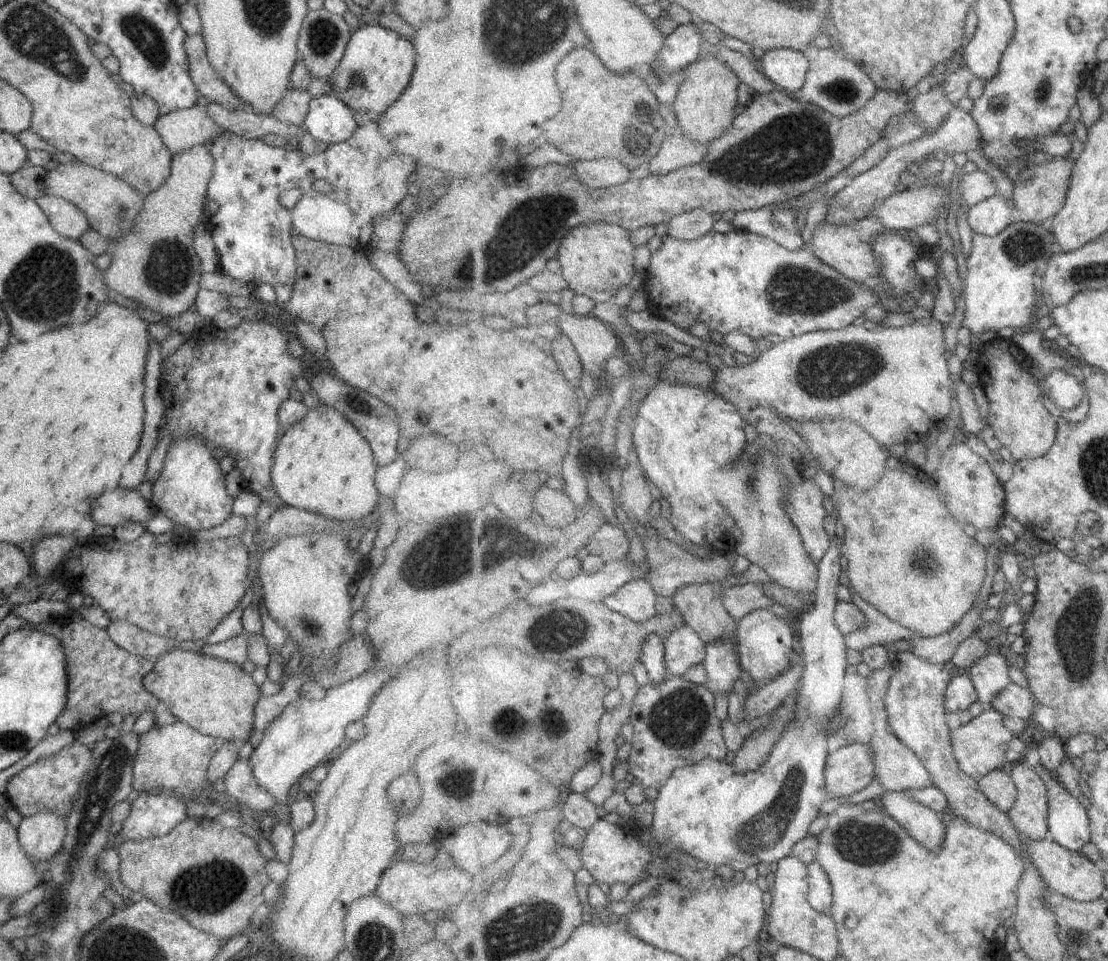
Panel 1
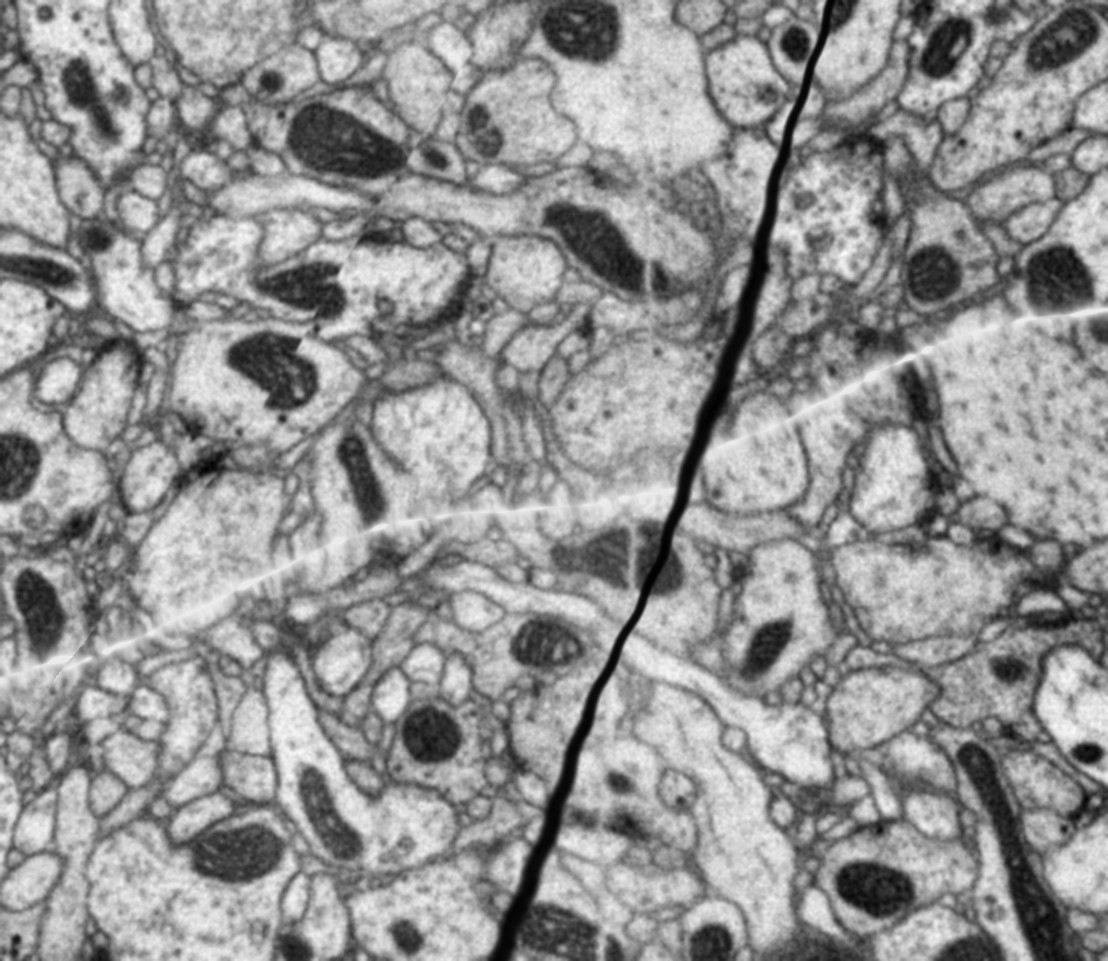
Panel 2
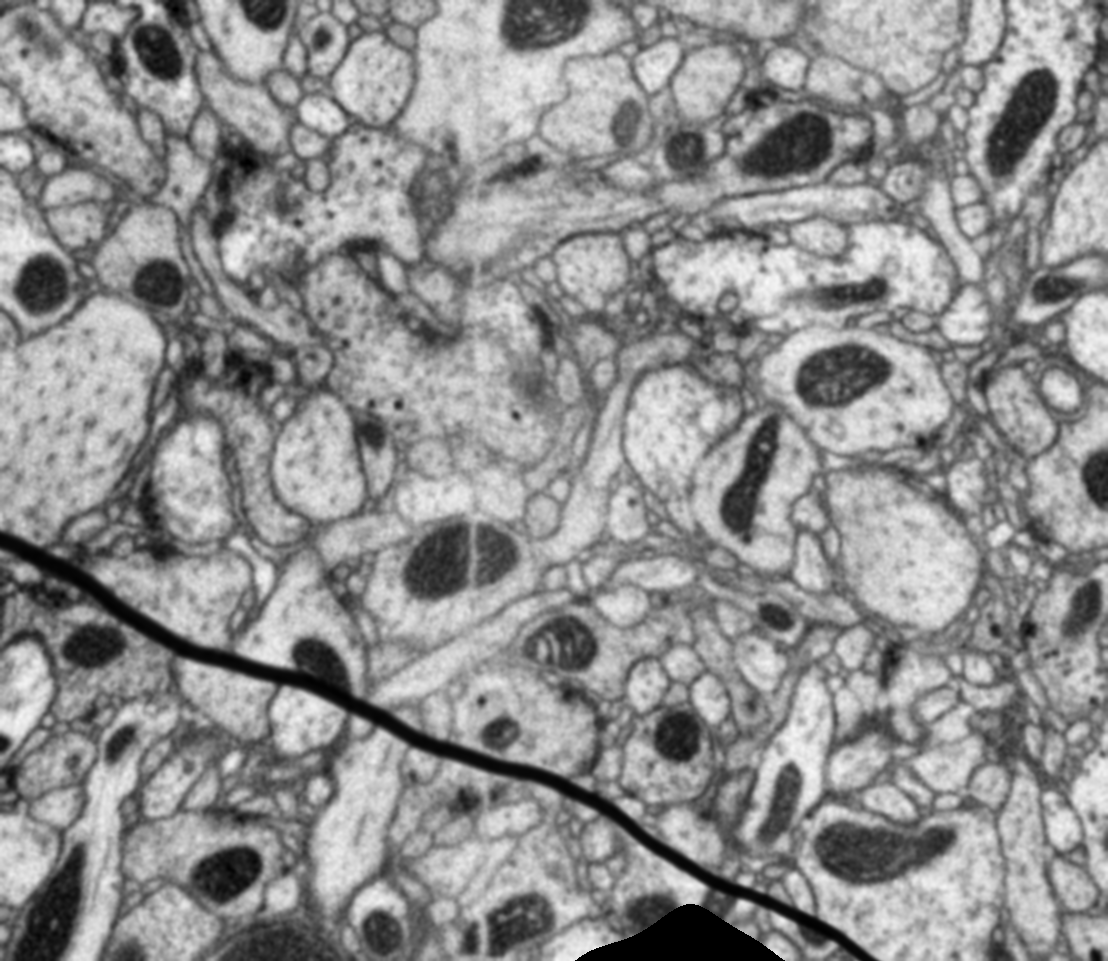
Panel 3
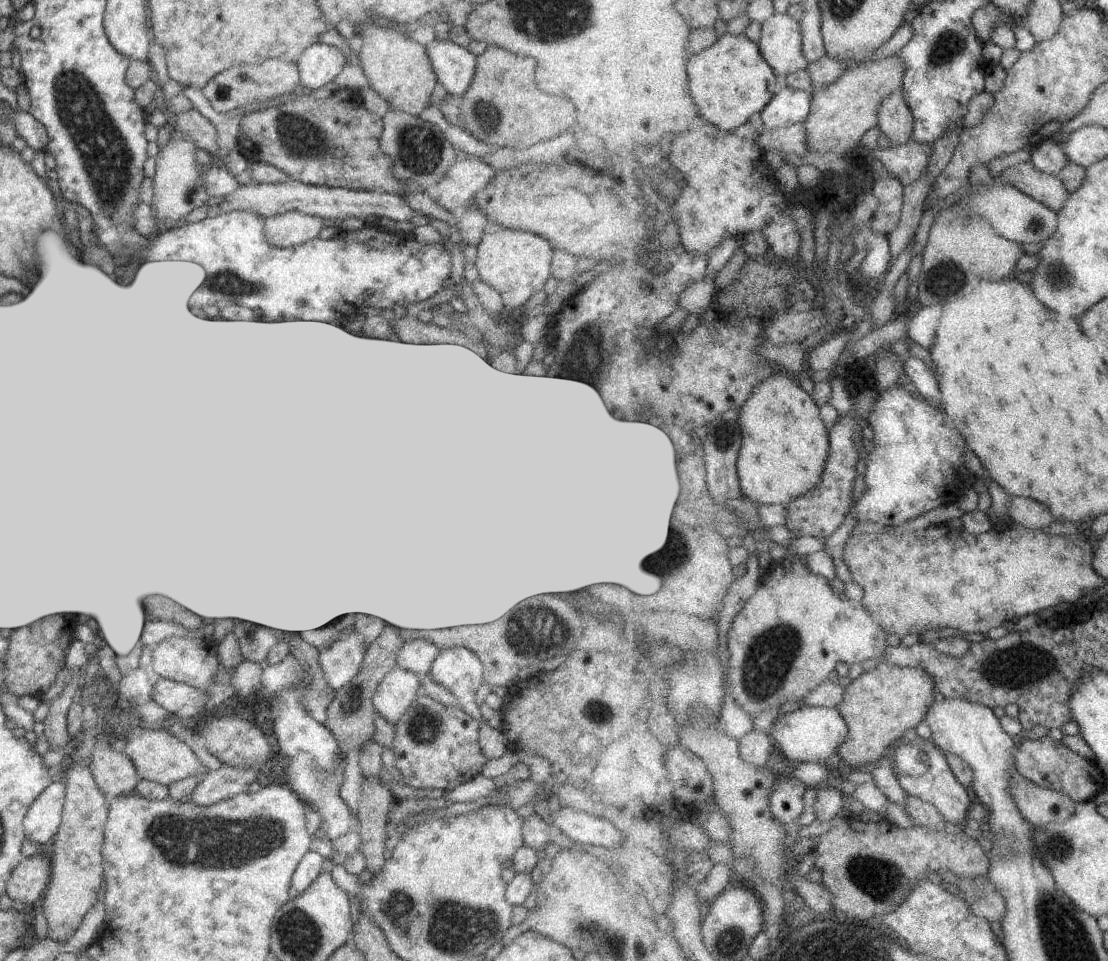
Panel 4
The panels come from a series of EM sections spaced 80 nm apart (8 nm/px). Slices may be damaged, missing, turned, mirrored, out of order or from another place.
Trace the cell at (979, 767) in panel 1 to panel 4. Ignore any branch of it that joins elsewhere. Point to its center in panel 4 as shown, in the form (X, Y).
(158, 758)

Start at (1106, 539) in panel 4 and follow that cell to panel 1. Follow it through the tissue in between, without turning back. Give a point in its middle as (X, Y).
(0, 566)

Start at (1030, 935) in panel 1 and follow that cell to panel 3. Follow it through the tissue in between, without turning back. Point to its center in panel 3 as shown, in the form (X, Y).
(1034, 913)

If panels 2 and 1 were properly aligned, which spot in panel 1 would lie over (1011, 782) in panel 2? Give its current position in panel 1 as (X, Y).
(81, 775)

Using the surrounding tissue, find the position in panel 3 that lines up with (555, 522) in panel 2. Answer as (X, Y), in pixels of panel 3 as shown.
(548, 521)

